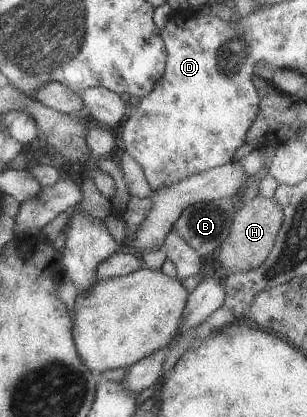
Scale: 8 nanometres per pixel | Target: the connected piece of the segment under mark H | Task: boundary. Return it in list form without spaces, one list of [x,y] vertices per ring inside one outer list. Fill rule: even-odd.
[[[258,193],[251,200],[238,199],[238,210],[232,219],[231,231],[219,246],[218,261],[221,267],[232,271],[247,273],[259,267],[275,243],[277,232],[283,219],[282,209],[274,197],[265,199]]]

